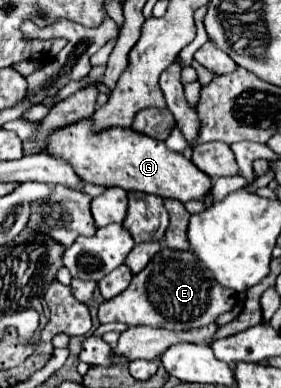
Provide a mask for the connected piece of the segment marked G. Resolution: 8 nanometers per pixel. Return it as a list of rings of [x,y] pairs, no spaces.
[[[84,118],[54,130],[46,140],[44,152],[68,162],[82,182],[120,186],[132,192],[178,198],[180,202],[206,200],[212,186],[210,176],[202,174],[202,170],[198,170],[182,154],[170,152],[164,142],[158,142],[146,134],[138,134],[132,128],[108,128],[96,132],[92,118]]]

